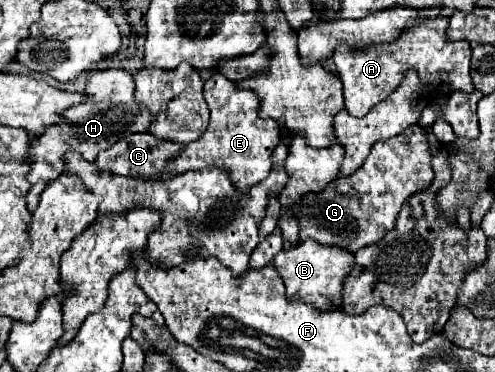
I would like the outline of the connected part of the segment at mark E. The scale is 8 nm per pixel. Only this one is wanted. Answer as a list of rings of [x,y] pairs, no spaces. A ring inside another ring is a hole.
[[[214,73],[204,83],[204,99],[210,107],[210,125],[200,135],[200,139],[188,143],[180,157],[164,169],[162,177],[170,173],[182,173],[190,169],[222,167],[230,171],[232,183],[240,191],[248,191],[252,185],[268,177],[272,169],[272,151],[280,143],[278,123],[272,119],[262,119],[258,115],[258,97],[250,89],[238,89],[222,73]]]

